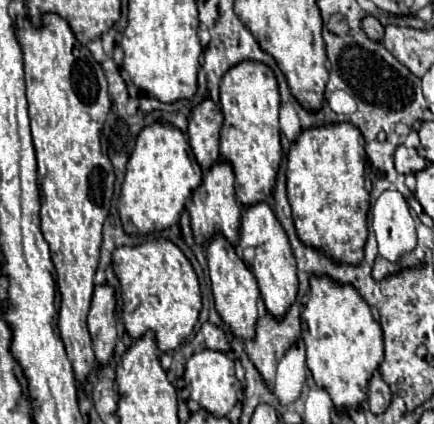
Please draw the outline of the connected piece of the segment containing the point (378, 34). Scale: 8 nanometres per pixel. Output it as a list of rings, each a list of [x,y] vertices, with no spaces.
[[[368,16],[368,18],[362,20],[362,30],[364,30],[366,36],[368,36],[370,40],[374,40],[374,42],[380,42],[382,36],[384,36],[382,24],[380,24],[376,18],[372,18],[372,16]]]

